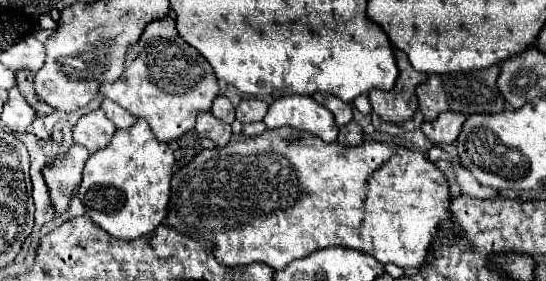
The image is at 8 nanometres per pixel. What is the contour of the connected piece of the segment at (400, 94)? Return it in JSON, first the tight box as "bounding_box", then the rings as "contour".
{"bounding_box":[368,48,428,122],"contour":[[[394,48],[394,56],[396,56],[396,64],[398,64],[398,70],[400,70],[400,76],[396,80],[396,88],[394,90],[370,90],[368,92],[368,98],[370,98],[370,104],[372,104],[372,110],[382,118],[382,120],[388,120],[388,122],[404,122],[408,118],[414,116],[416,108],[418,108],[418,102],[416,102],[416,86],[420,82],[426,82],[428,80],[428,74],[422,74],[422,72],[416,72],[406,54],[398,48]]]}

